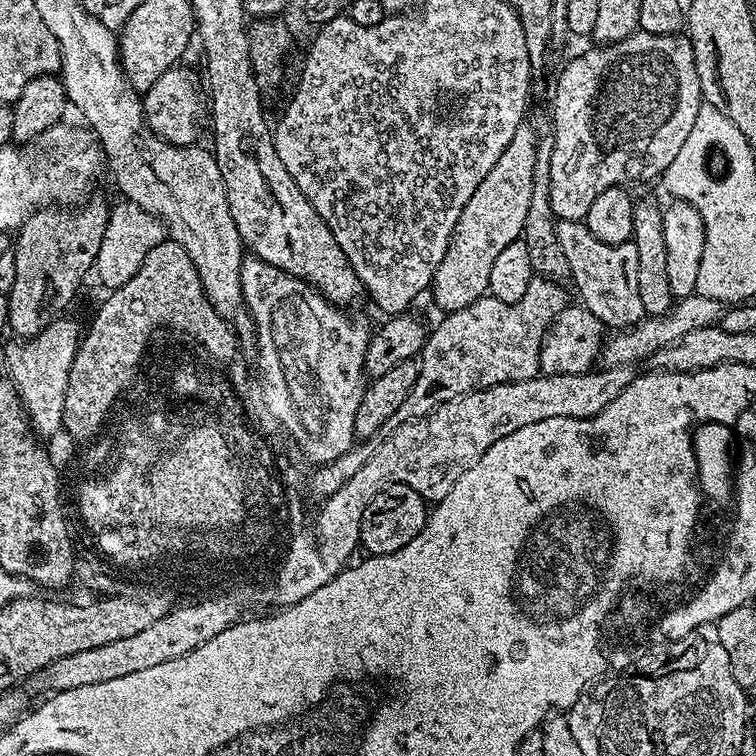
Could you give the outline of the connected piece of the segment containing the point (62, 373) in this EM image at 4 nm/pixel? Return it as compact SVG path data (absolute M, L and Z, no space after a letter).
M59 316L36 336L21 342L12 342L3 359L8 366L8 376L14 382L24 404L29 423L40 438L61 431L64 422L66 386L69 385L70 366L73 365L82 339L82 328L76 321Z

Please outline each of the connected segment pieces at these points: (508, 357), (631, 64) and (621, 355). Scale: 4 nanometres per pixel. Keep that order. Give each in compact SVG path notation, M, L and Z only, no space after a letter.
M533 275L530 287L526 289L526 294L522 294L522 298L518 298L518 302L507 304L490 294L485 294L482 298L470 302L470 306L447 313L440 318L444 320L438 321L436 329L433 327L429 331L424 349L420 351L418 382L414 382L414 390L410 390L406 402L402 402L398 410L394 410L394 414L388 419L387 427L401 428L406 422L430 414L436 409L436 405L450 402L467 392L534 379L540 372L540 346L544 342L544 337L548 335L548 329L560 317L562 310L570 304L564 287L563 283L549 280L547 276Z
M639 30L632 32L626 38L622 38L616 44L602 44L592 46L585 56L576 56L560 72L556 80L556 93L552 96L552 129L550 135L554 145L550 160L550 204L557 220L583 221L586 210L590 210L594 198L602 194L602 190L610 190L621 186L631 185L631 180L652 180L663 177L666 166L674 162L678 150L682 150L686 138L694 126L694 118L698 118L698 110L702 103L700 83L698 82L698 70L694 66L694 50L687 35L650 34Z
M699 294L677 299L673 303L671 311L665 316L648 316L635 324L633 328L626 328L615 333L616 336L607 341L602 349L602 364L606 368L623 368L635 365L635 360L644 360L655 357L657 352L666 346L678 342L690 330L702 330L720 323L720 315L723 314L725 305L714 298L706 298Z

